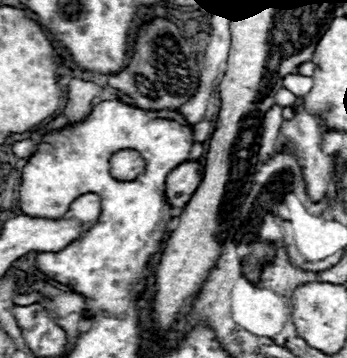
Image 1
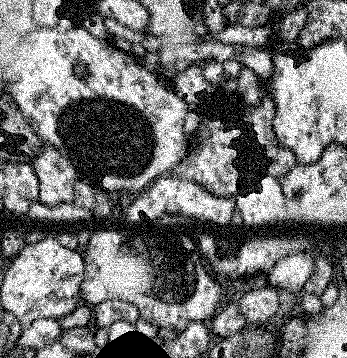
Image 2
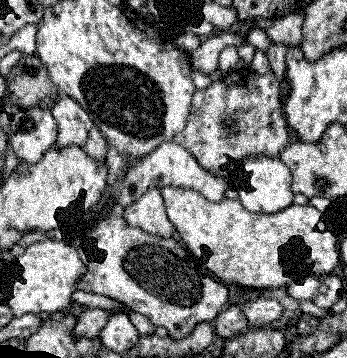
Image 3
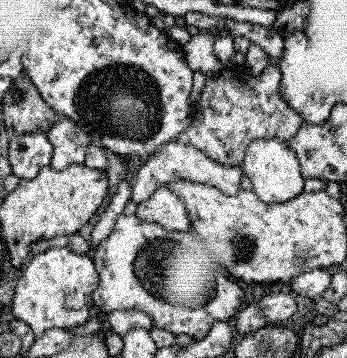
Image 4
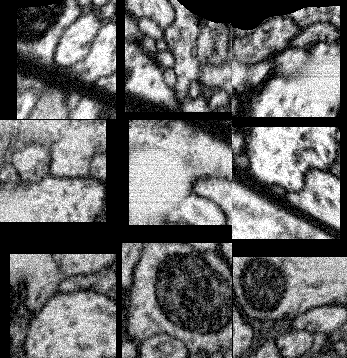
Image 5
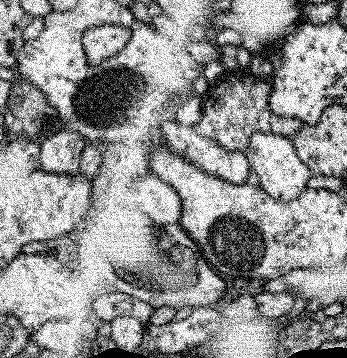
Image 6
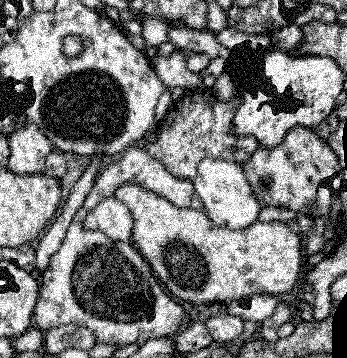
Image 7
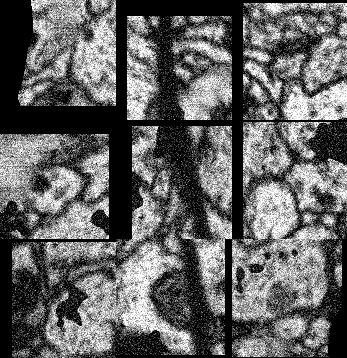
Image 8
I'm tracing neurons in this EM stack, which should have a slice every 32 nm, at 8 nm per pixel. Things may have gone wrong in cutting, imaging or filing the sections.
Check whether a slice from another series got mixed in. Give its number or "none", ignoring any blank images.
1

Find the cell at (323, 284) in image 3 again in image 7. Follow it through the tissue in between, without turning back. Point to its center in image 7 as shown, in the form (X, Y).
(282, 314)

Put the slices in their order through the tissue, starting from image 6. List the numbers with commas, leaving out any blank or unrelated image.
6, 5, 7, 2, 4, 8, 3

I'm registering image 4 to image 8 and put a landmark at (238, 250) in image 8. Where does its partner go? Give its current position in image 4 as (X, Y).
(256, 205)

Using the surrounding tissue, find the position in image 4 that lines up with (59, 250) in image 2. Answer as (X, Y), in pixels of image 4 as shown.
(68, 259)

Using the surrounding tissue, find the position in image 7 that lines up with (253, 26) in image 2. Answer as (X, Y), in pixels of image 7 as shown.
(249, 33)

